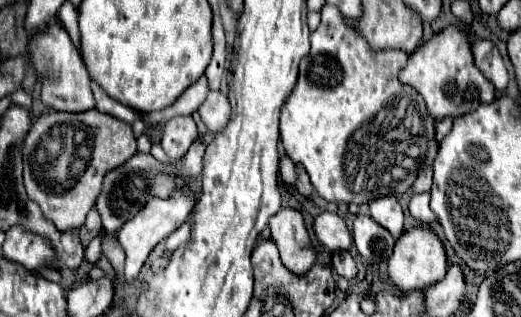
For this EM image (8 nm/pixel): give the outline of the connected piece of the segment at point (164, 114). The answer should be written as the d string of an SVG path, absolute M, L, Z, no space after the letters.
M203 75L186 89L171 106L162 111L142 112L142 118L146 123L157 124L160 122L165 123L178 115L190 115L196 111L199 105L206 99L208 92L209 86L207 79Z

